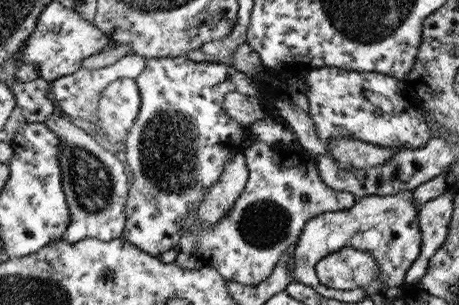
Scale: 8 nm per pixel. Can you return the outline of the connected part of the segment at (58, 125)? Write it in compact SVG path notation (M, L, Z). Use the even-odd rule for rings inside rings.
M57 111L46 117L43 123L62 140L58 163L66 206L70 210L70 223L64 238L70 243L76 243L85 237L107 242L122 237L130 189L127 164L116 158L114 150L104 149L92 135L60 116Z

